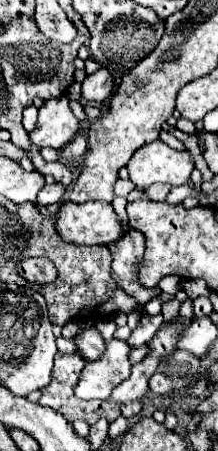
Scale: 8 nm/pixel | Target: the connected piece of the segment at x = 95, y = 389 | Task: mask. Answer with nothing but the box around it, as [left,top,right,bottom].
[75,339,129,401]

